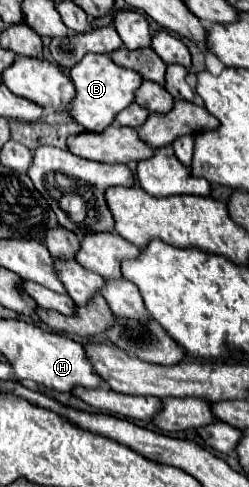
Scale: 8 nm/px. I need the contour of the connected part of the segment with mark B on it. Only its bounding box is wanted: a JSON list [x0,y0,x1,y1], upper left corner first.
[68,53,142,133]

